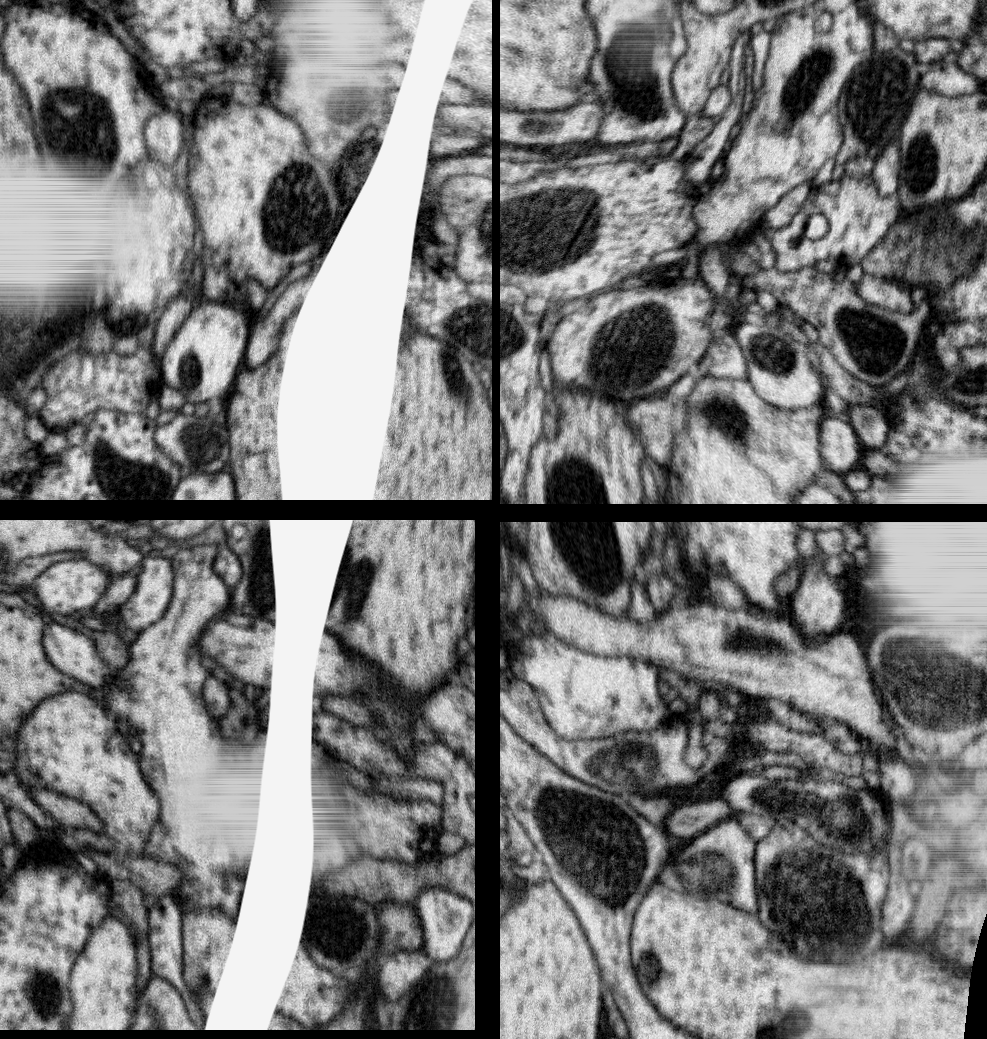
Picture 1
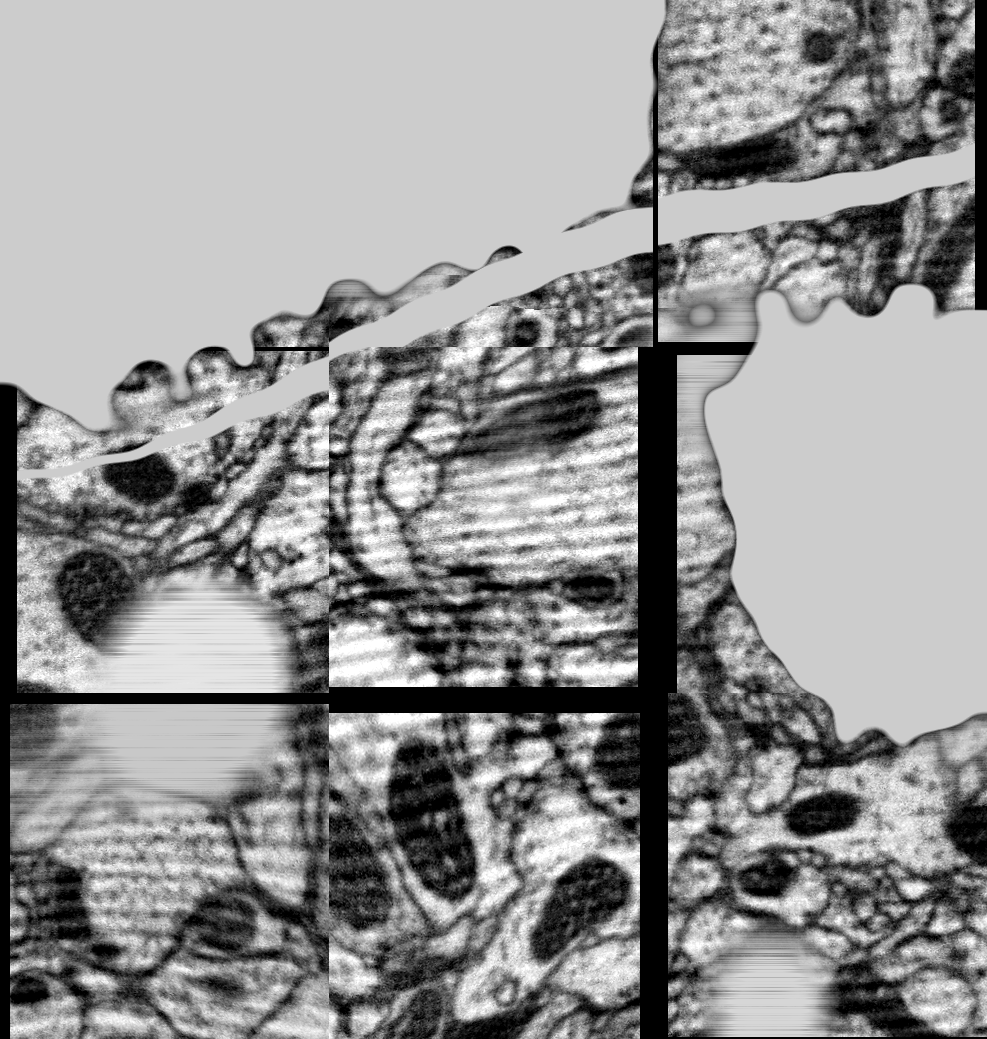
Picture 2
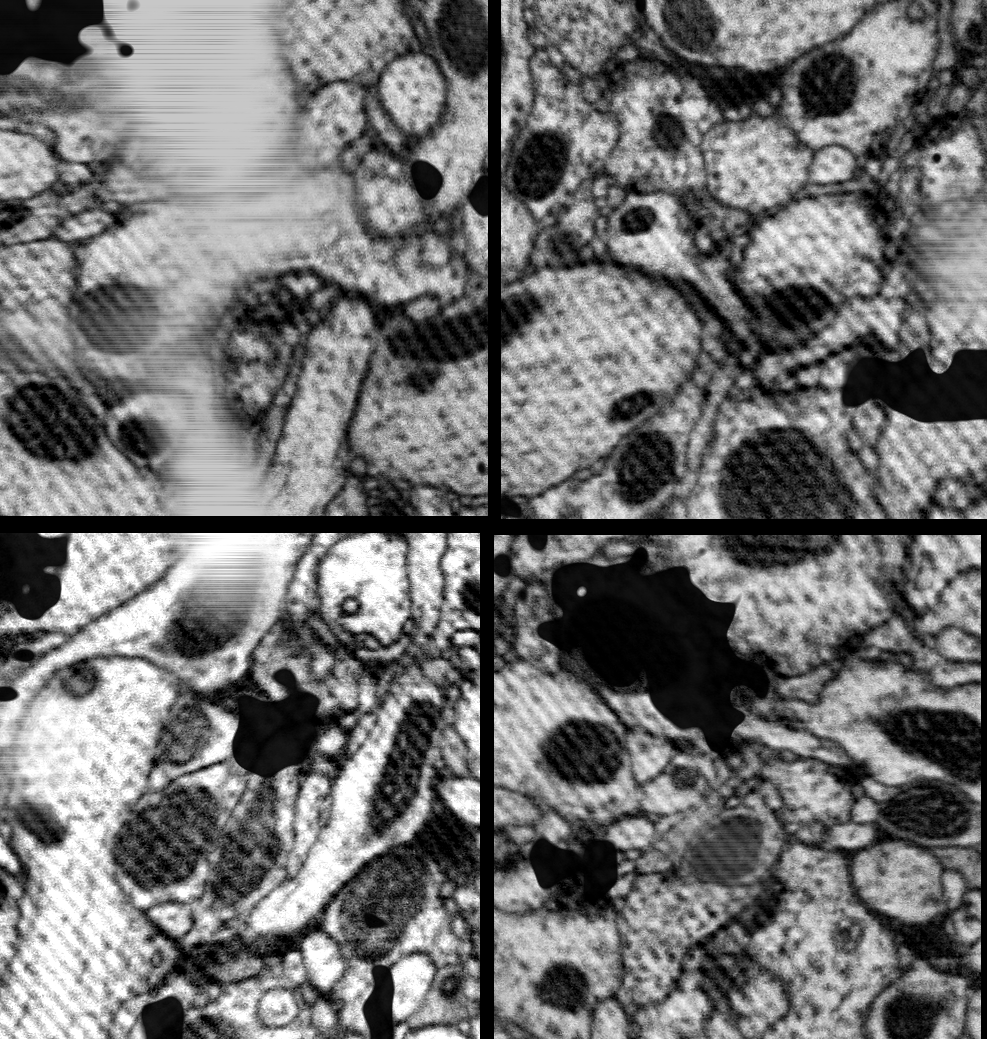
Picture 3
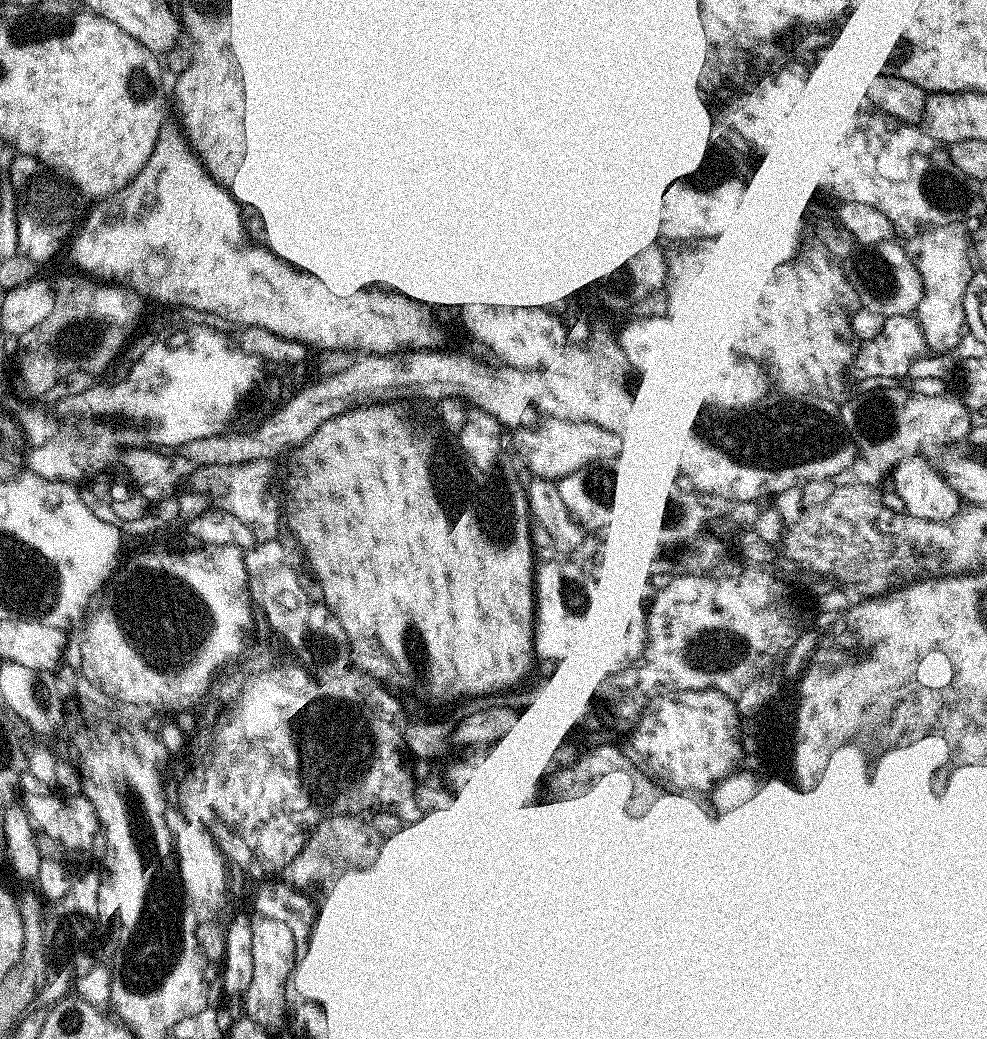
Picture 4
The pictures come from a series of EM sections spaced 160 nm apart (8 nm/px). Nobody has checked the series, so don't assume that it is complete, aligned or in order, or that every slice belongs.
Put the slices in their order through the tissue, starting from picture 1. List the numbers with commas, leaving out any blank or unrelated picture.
1, 3, 4, 2

